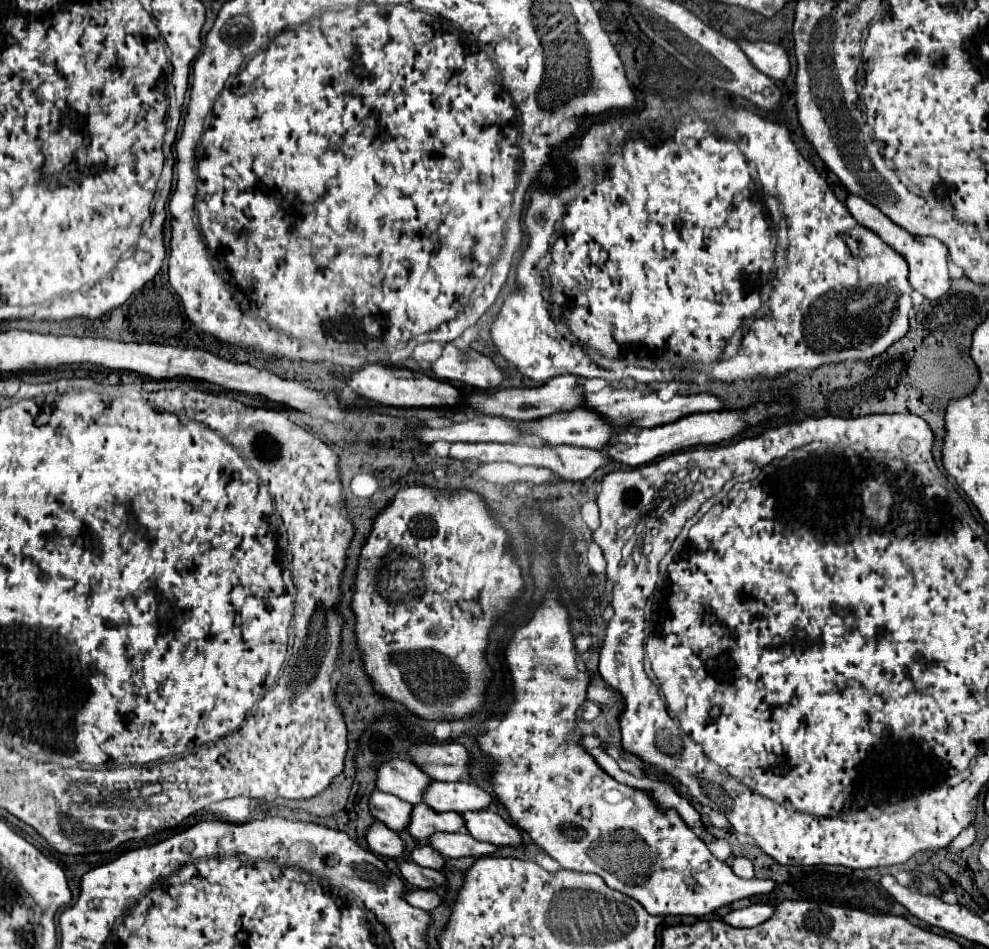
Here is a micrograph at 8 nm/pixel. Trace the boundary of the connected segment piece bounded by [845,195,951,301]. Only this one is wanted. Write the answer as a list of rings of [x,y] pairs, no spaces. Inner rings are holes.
[[[849,195],[845,205],[851,211],[851,215],[857,219],[857,223],[861,223],[867,229],[875,231],[889,247],[893,247],[907,261],[907,265],[909,265],[909,283],[911,283],[911,287],[915,291],[925,295],[929,301],[937,301],[943,293],[947,293],[947,289],[951,287],[949,251],[947,251],[947,247],[939,239],[933,239],[933,237],[913,237],[903,227],[893,223],[887,215],[883,215],[877,207],[873,207],[871,203],[867,203],[865,199],[859,199],[855,195]]]

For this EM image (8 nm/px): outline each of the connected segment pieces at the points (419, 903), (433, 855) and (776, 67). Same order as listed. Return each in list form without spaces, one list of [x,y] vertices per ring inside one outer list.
[[[411,889],[407,901],[411,901],[413,907],[419,907],[423,911],[433,911],[443,903],[443,899],[435,891],[427,891],[427,889]]]
[[[431,845],[413,849],[411,859],[421,867],[431,867],[431,869],[443,869],[445,867],[445,857],[439,851],[435,851]]]
[[[739,41],[739,47],[747,53],[749,61],[767,77],[771,77],[773,81],[787,81],[789,73],[791,73],[791,63],[789,57],[785,53],[785,49],[781,45],[775,43],[767,43],[767,41]]]

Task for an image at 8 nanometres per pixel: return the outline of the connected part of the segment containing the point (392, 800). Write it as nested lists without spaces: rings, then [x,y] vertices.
[[[373,791],[371,793],[371,813],[375,819],[385,823],[393,831],[403,831],[409,825],[411,817],[411,805],[395,795]]]

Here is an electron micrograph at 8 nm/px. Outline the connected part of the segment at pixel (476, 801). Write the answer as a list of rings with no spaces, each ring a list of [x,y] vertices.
[[[433,781],[433,785],[425,791],[423,801],[435,811],[465,813],[465,811],[483,811],[495,799],[491,793],[477,787],[475,783]]]

